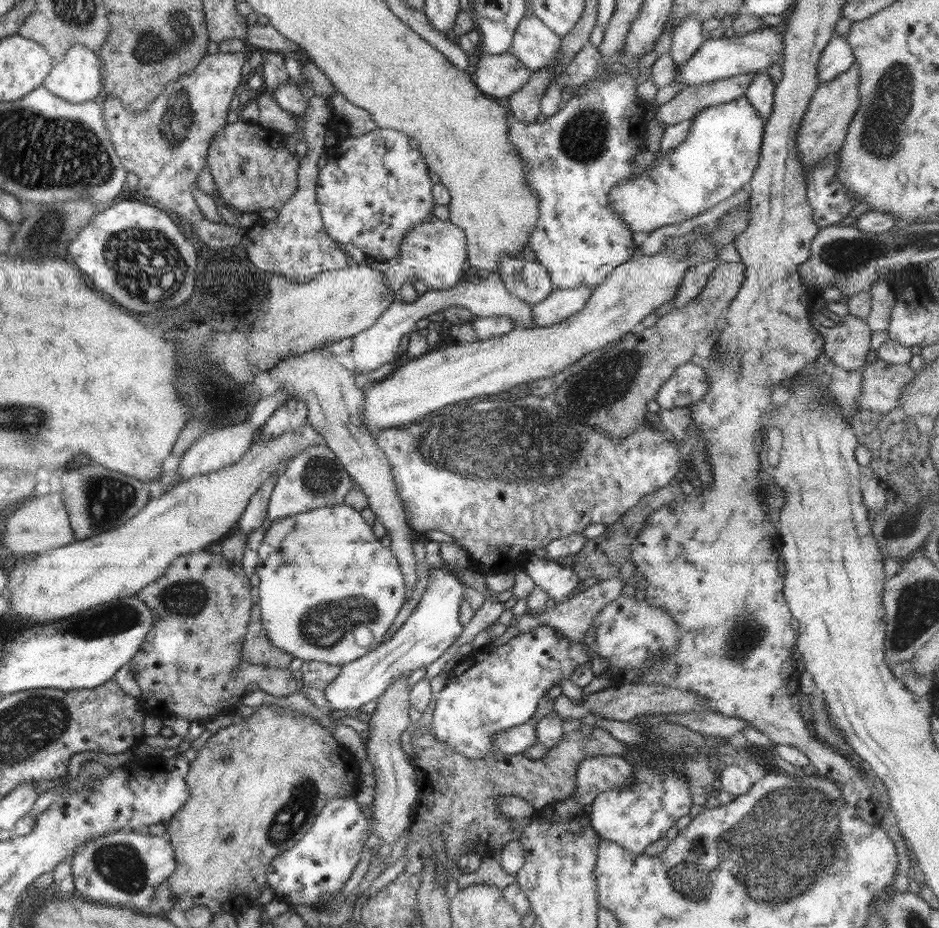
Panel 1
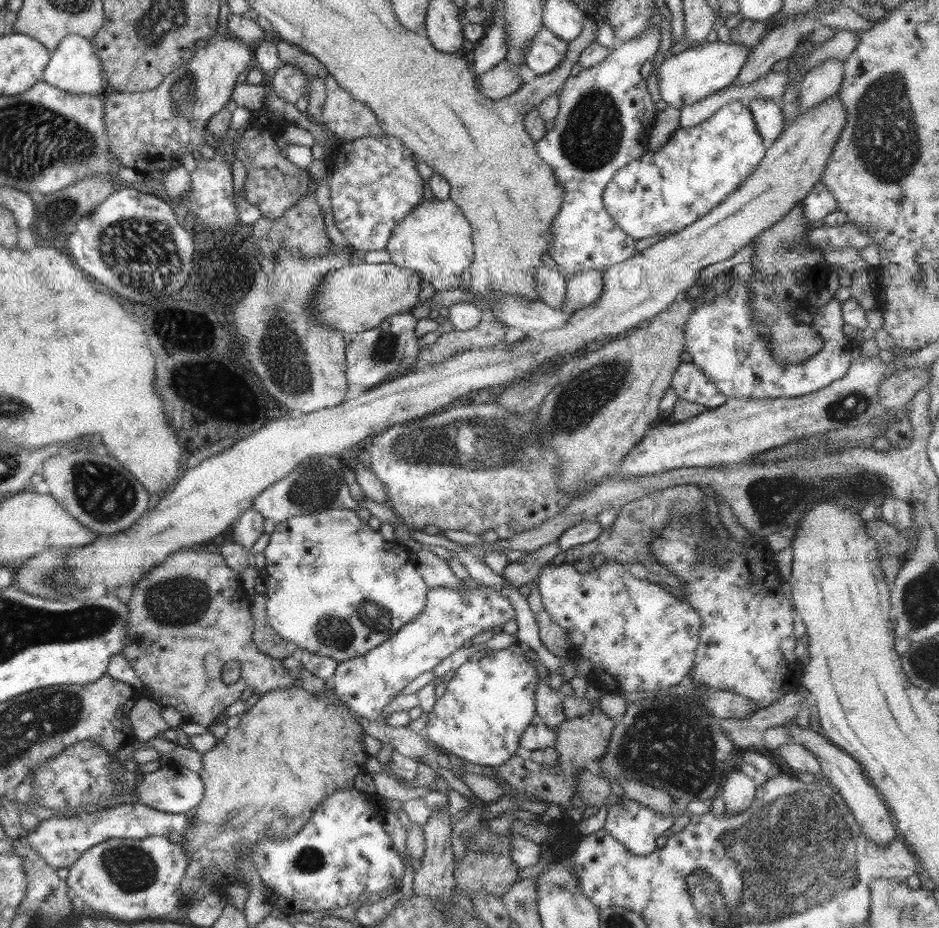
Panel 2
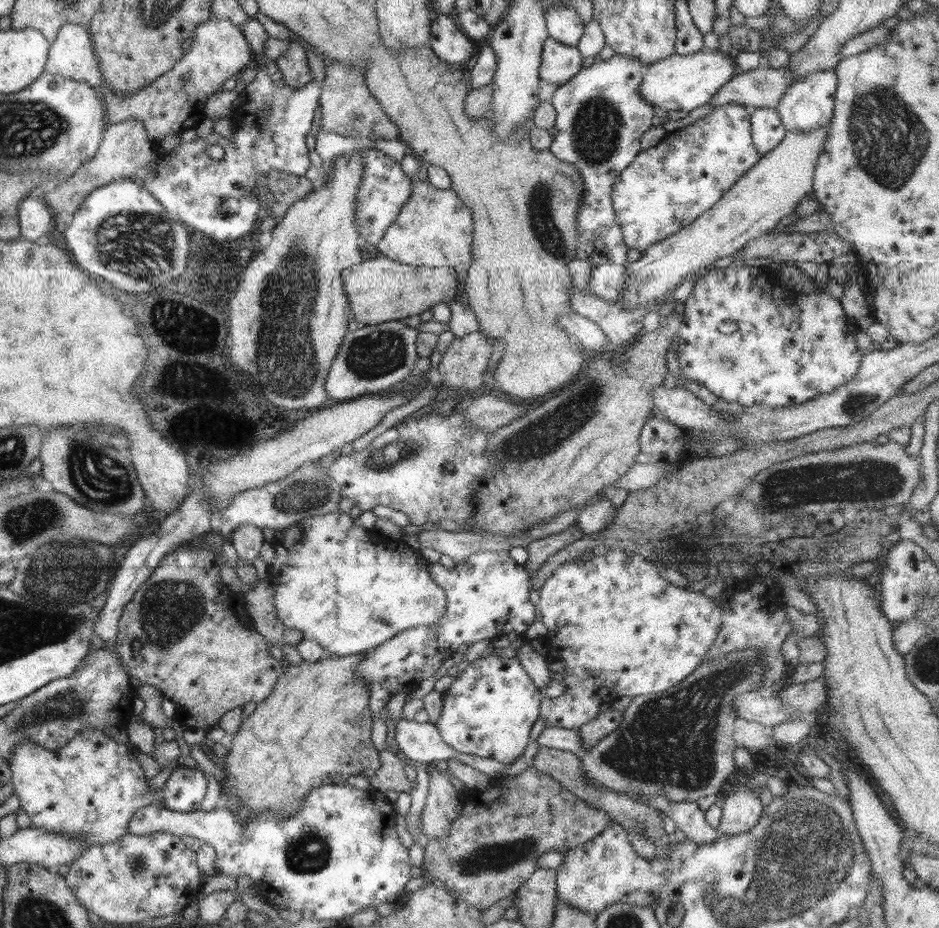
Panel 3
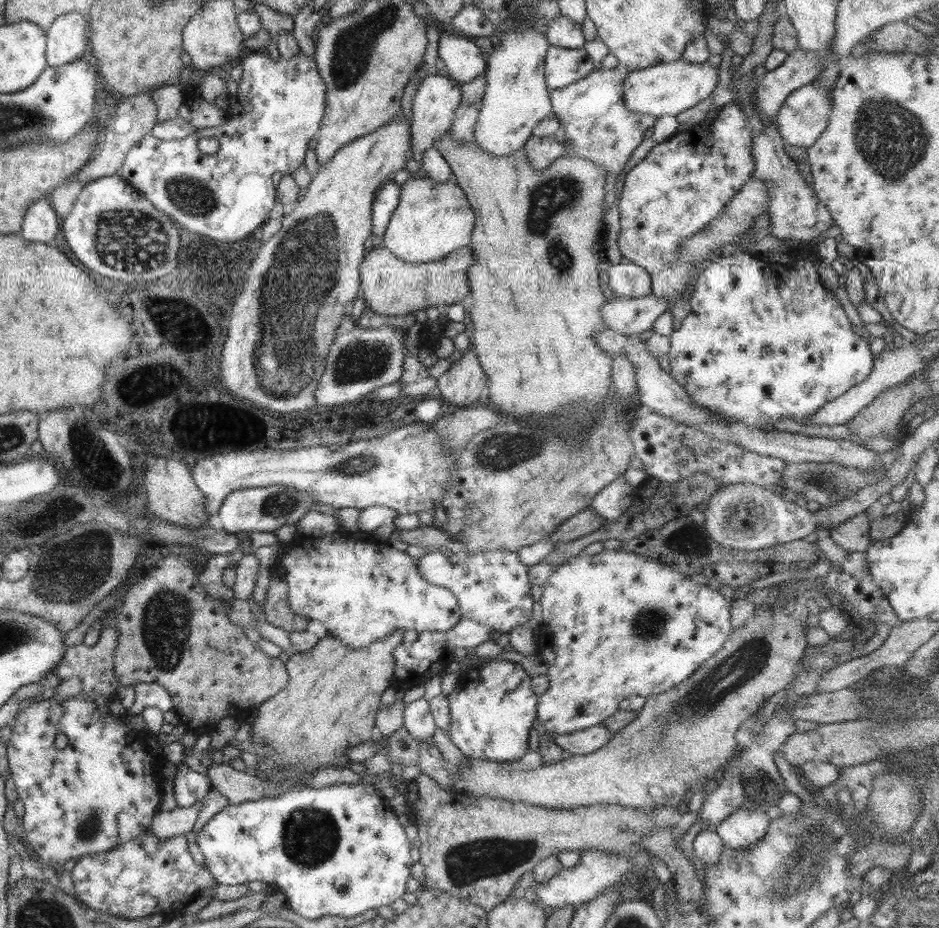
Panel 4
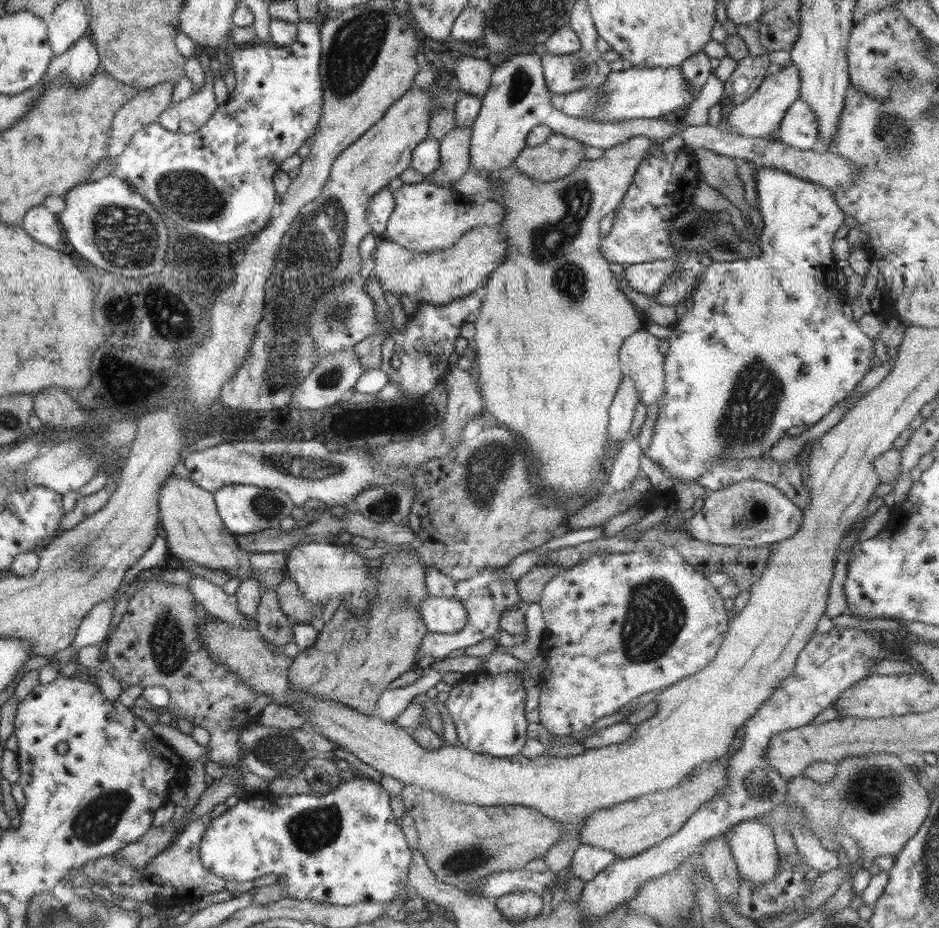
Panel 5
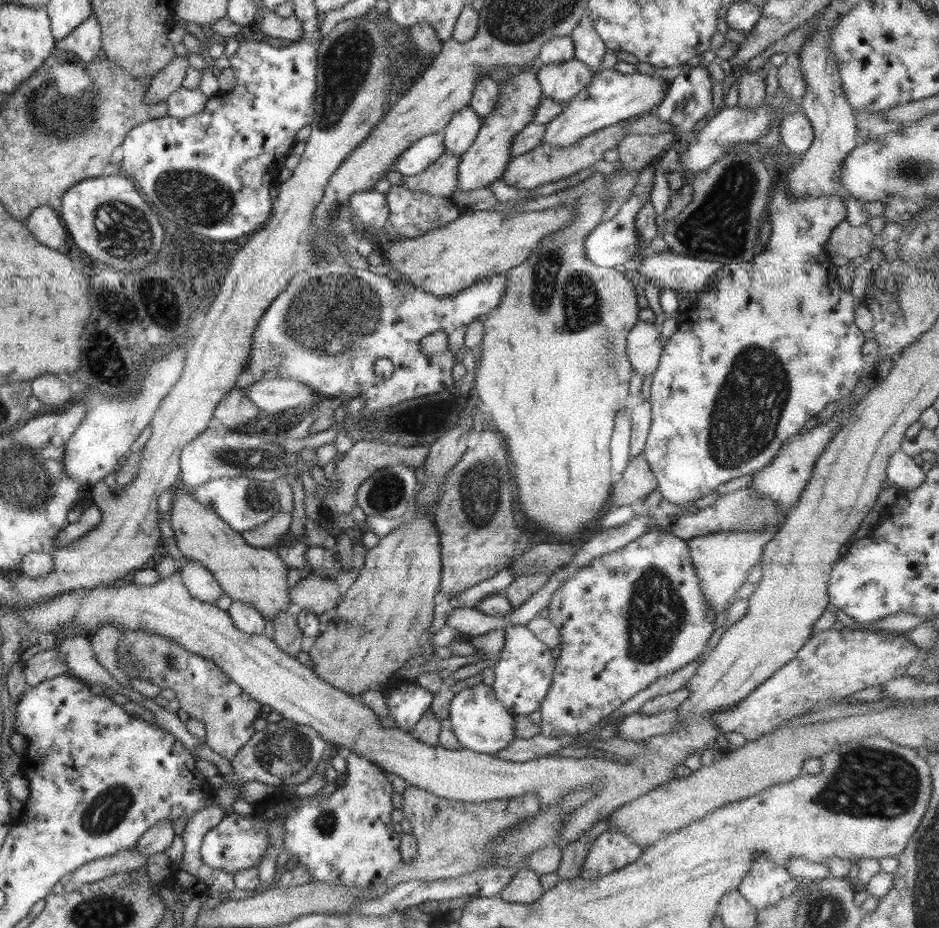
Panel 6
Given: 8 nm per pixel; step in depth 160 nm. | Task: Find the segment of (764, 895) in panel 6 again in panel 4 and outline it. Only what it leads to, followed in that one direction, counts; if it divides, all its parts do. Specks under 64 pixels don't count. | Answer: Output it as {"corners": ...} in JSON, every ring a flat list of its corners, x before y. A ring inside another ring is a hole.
{"corners":[[736,809,715,828,725,847,732,850,746,850,750,844,764,838,770,824,765,812,750,809]]}

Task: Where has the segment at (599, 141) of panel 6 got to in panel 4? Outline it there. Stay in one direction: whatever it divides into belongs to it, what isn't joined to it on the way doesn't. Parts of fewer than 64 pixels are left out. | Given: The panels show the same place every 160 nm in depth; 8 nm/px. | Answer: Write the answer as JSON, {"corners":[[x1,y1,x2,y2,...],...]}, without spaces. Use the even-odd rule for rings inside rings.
{"corners":[[531,135,526,141,523,151,528,163,537,171,543,171,548,168,548,165,551,165,556,158,568,156,565,145,557,141,554,135,542,138]]}

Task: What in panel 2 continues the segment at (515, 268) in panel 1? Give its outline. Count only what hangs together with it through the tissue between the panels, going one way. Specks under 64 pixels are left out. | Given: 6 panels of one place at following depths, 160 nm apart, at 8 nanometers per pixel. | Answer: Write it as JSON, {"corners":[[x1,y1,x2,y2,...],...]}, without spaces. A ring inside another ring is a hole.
{"corners":[[545,265,536,267,533,277,539,300,552,308,560,309,567,295,565,294,566,277,562,276,557,268,553,269]]}

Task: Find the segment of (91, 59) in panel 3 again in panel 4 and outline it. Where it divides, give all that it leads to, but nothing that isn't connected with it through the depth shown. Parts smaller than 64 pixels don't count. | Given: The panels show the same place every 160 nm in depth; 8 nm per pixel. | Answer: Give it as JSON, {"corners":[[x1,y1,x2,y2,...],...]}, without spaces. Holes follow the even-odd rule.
{"corners":[[69,12,56,17,46,34,47,66,62,66,89,53,88,17,85,14]]}

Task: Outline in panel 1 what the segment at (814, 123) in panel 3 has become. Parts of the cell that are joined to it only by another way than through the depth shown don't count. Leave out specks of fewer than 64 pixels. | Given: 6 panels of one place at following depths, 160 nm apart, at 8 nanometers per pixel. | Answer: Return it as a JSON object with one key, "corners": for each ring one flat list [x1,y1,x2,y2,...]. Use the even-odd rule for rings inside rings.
{"corners":[[834,35,822,51,817,75,819,84,834,80,855,63,855,56,845,37]]}

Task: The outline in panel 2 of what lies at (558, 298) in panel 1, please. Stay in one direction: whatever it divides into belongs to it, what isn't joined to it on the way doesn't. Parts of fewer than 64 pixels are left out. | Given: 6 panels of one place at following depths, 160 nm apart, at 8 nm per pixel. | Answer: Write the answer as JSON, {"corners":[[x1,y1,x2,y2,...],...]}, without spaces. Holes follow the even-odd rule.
{"corners":[[588,270,580,272,565,280,567,294,561,306,564,312,572,313,575,310,587,307,600,298,604,288,603,271]]}

